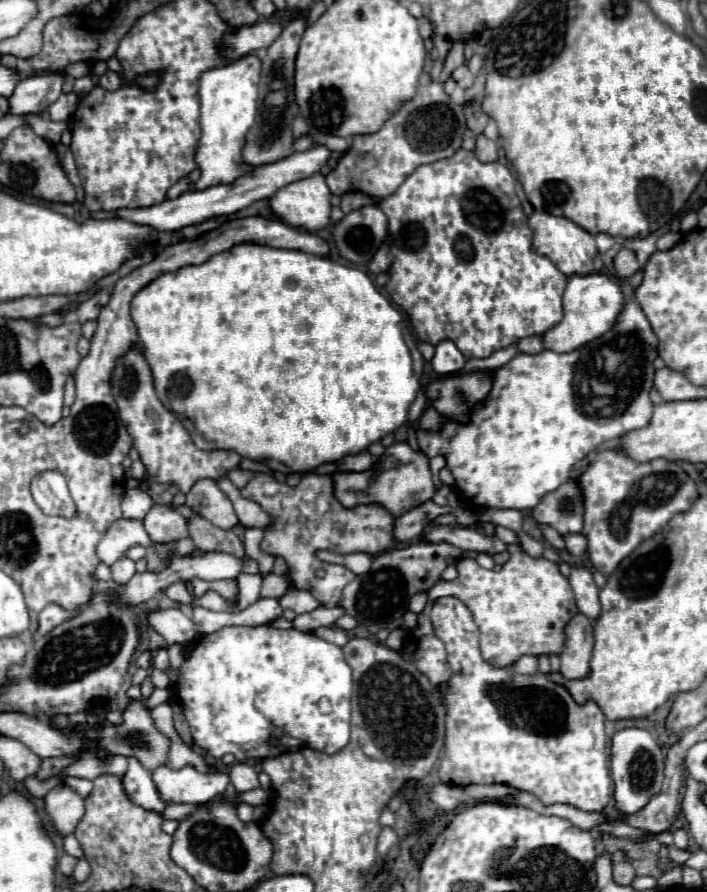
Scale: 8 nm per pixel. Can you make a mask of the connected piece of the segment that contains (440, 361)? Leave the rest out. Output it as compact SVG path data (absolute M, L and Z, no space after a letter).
M450 340L436 344L436 352L434 352L434 358L432 358L432 368L434 368L436 374L458 372L464 364L466 364L466 358Z

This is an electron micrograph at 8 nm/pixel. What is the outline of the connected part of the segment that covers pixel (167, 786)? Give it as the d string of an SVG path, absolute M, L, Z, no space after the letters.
M160 766L154 774L154 784L162 800L178 804L204 804L210 798L222 794L230 782L226 772L200 774L196 768L186 766L182 770L172 770Z

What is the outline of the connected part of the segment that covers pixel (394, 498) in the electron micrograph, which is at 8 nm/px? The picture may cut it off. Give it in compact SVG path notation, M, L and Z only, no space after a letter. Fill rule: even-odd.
M396 442L386 448L386 454L378 458L380 462L390 460L388 468L370 468L370 472L334 472L334 496L344 508L354 508L358 504L382 504L394 516L402 516L404 512L428 502L436 488L432 480L432 472L428 466L428 458L422 452L414 452L406 442Z

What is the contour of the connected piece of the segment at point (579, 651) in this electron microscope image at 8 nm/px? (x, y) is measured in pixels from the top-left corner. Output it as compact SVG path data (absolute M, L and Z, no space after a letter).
M578 612L566 624L564 634L566 634L566 642L564 642L564 648L560 654L562 676L566 676L570 680L588 676L590 656L592 656L592 646L594 646L592 622Z

